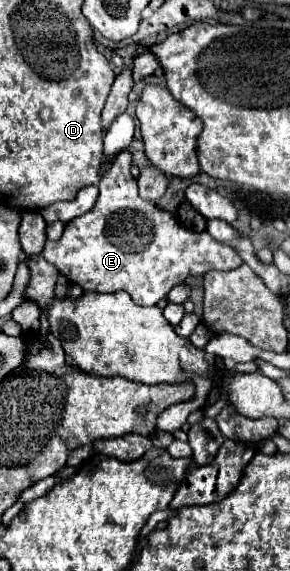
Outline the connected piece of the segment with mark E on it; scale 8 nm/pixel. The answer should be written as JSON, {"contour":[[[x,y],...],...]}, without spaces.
{"contour":[[[118,155],[114,159],[108,173],[102,175],[98,191],[100,193],[94,207],[88,213],[68,221],[62,237],[56,243],[46,243],[42,251],[42,257],[52,263],[68,279],[68,283],[96,293],[116,293],[122,289],[138,305],[156,305],[168,295],[174,285],[184,283],[188,275],[204,275],[212,269],[232,271],[242,265],[240,255],[232,247],[214,241],[208,233],[192,233],[184,229],[176,223],[176,217],[172,213],[166,213],[154,203],[140,199],[136,179],[130,175],[130,155]]]}

